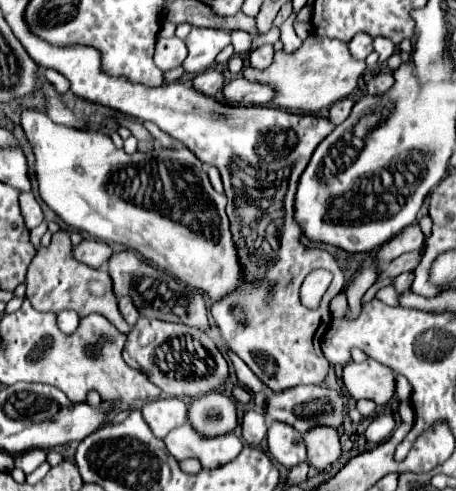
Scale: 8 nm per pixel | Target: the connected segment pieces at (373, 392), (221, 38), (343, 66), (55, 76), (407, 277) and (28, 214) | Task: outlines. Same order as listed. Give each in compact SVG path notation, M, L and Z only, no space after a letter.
M374 359L348 363L342 371L342 383L350 397L372 399L376 405L386 405L394 395L394 371Z
M194 27L186 39L188 57L182 63L186 73L202 73L214 65L216 55L230 45L230 35L224 29L198 29Z
M310 35L298 51L294 53L280 51L268 69L254 69L252 65L248 65L242 71L242 77L252 83L270 85L276 91L276 95L268 103L270 107L286 109L292 113L316 113L350 95L364 69L366 63L350 55L348 43L330 37Z
M48 69L45 76L59 93L64 94L70 89L70 82L56 70Z
M402 273L402 275L398 275L398 277L392 281L392 287L394 287L398 293L404 293L404 291L410 289L412 279L414 279L412 273Z
M22 193L20 195L20 207L22 207L22 215L24 215L24 219L26 219L26 223L28 223L30 229L38 227L44 221L42 209L40 209L40 205L34 199L32 193Z

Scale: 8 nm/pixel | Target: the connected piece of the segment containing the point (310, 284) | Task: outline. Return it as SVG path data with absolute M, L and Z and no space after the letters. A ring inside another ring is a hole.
M312 271L304 283L302 283L302 293L300 293L300 299L302 299L302 305L304 307L318 307L324 291L328 289L332 281L332 275L328 271Z

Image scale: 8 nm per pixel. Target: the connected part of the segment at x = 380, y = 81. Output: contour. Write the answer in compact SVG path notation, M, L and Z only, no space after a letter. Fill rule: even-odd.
M378 73L366 83L366 89L368 93L384 93L384 89L388 89L392 83L394 83L394 77L390 73Z

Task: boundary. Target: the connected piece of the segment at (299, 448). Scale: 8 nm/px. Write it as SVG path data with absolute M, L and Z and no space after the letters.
M270 423L268 425L268 449L272 457L284 467L294 467L296 463L306 459L306 447L302 441L302 433L286 423Z

